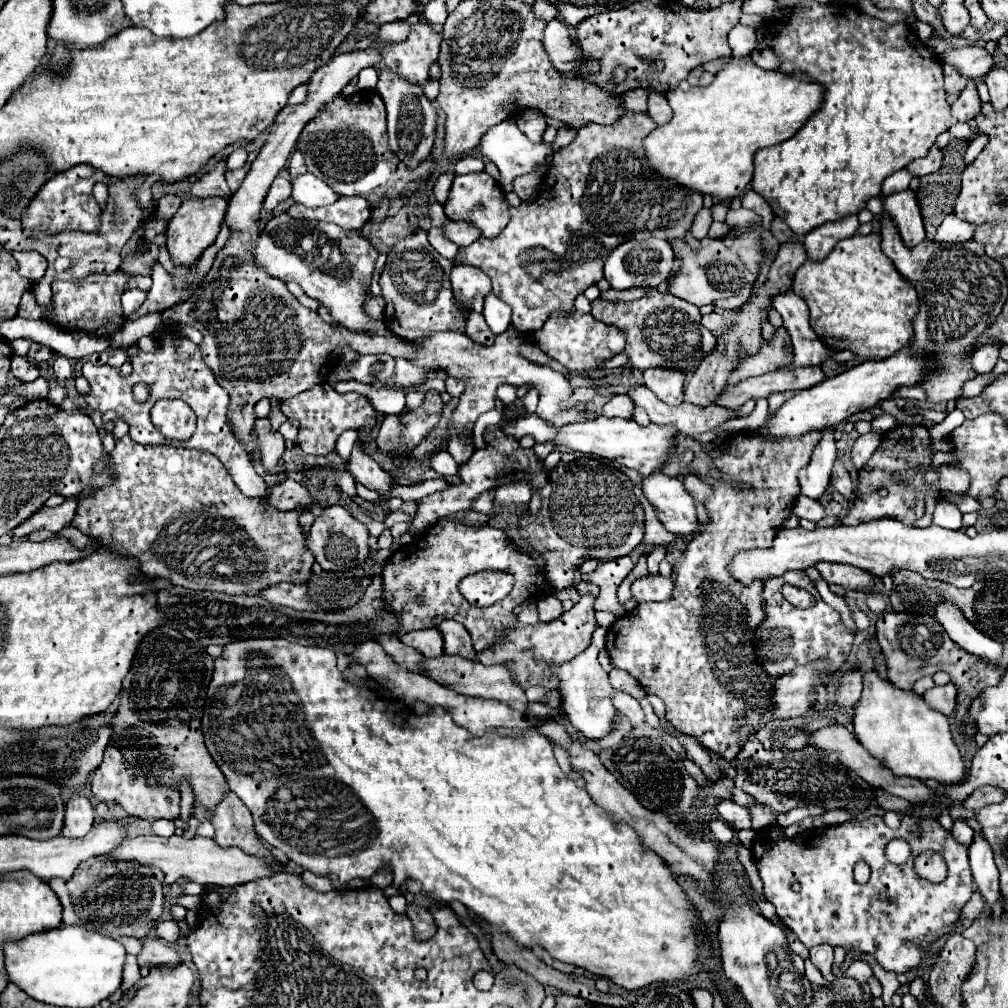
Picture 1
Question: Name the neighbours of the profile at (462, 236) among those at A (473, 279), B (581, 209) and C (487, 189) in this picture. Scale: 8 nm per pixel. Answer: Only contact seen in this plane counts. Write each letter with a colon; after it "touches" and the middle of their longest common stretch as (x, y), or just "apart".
A: apart
B: touches (469, 243)
C: touches (469, 222)

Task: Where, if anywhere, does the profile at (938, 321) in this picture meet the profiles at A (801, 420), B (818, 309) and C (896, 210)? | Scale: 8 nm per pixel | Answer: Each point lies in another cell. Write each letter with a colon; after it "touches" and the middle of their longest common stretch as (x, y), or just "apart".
A: touches (914, 351)
B: touches (908, 281)
C: touches (900, 234)

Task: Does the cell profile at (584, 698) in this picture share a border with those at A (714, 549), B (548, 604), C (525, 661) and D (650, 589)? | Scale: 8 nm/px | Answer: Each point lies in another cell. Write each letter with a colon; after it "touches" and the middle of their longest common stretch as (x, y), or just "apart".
A: touches (605, 639)
B: apart
C: touches (570, 660)
D: apart

